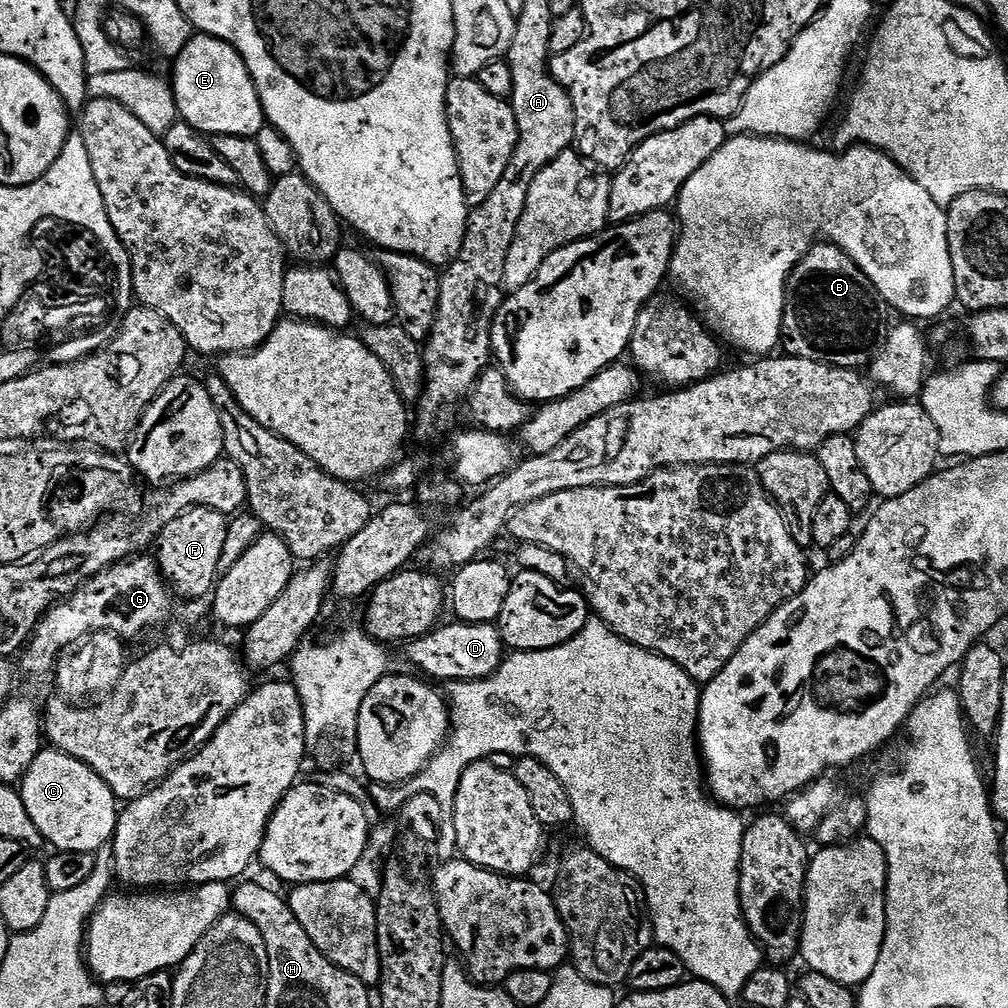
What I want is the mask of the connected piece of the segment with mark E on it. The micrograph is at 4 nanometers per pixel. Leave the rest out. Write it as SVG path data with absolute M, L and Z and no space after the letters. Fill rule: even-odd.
M203 34L193 35L190 43L182 50L182 54L174 58L173 64L176 65L172 68L170 83L172 93L176 96L176 111L183 123L194 126L209 137L234 134L255 138L266 126L264 107L258 98L258 90L254 86L250 70L238 54L238 50L231 48L225 40Z

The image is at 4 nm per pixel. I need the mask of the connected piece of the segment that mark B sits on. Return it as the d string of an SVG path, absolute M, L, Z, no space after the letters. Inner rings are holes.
M817 242L788 276L788 285L784 291L782 348L787 355L806 358L810 362L822 362L835 368L864 370L888 341L888 315L888 303L870 282L870 278L866 278L864 271L844 253L844 249L836 244Z

